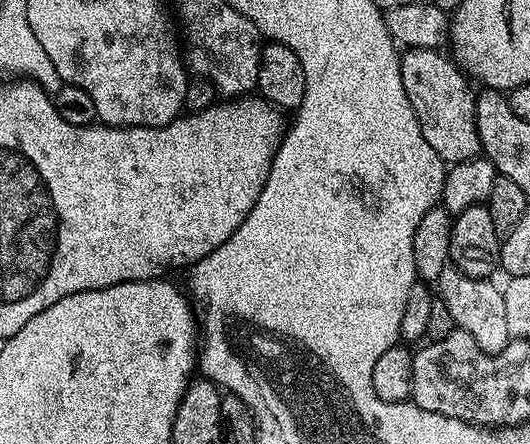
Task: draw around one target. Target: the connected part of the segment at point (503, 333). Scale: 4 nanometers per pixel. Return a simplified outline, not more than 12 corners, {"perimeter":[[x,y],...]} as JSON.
{"perimeter":[[440,271],[436,297],[485,353],[512,340],[502,289]]}

